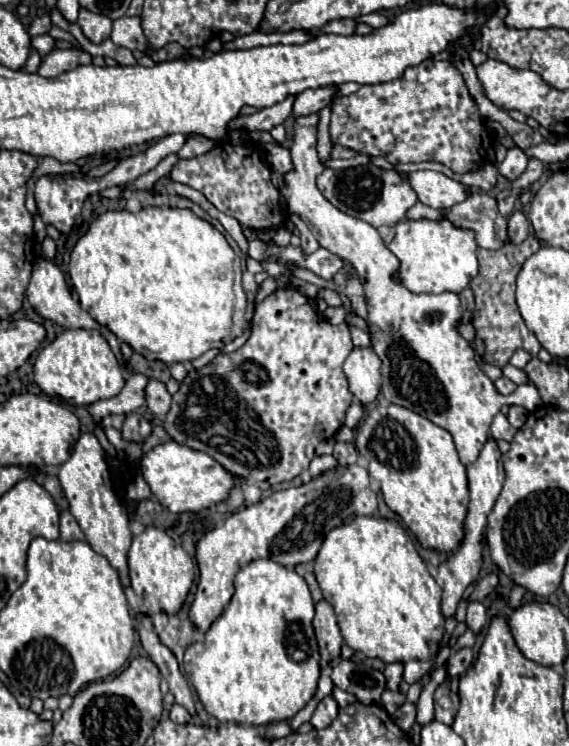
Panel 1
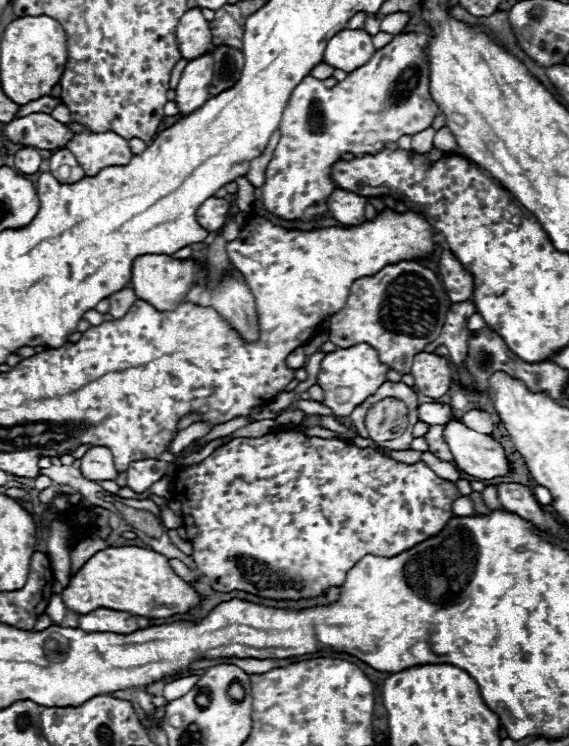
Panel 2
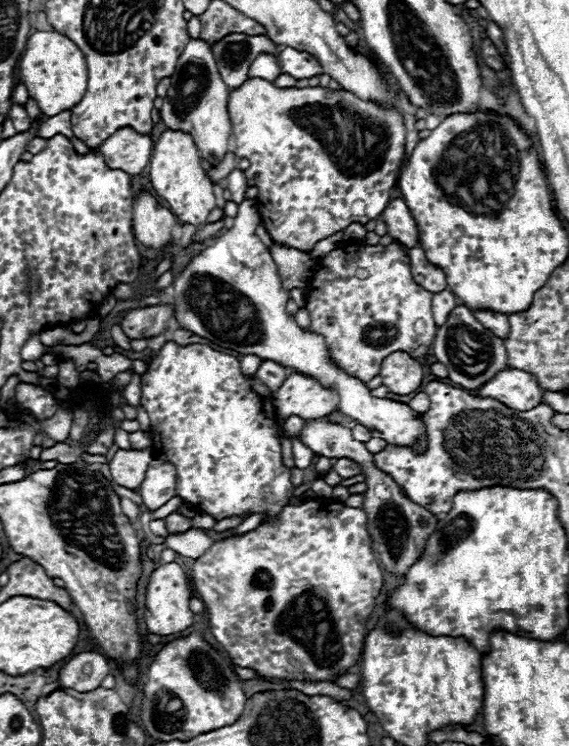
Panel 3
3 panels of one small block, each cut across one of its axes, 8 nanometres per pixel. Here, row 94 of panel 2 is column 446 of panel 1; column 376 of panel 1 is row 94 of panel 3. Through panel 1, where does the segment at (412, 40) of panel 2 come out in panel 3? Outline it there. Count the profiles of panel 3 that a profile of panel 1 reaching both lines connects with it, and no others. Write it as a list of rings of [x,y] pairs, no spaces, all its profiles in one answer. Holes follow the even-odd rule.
[[[250,78],[232,90],[228,112],[236,146],[234,154],[238,158],[250,158],[250,168],[244,176],[250,186],[258,188],[254,204],[264,228],[276,244],[308,252],[316,242],[344,230],[352,222],[366,224],[374,220],[390,202],[406,144],[406,126],[398,108],[362,100],[348,90],[320,86],[276,88],[262,78]],[[356,202],[362,204],[362,214],[354,214]]]

